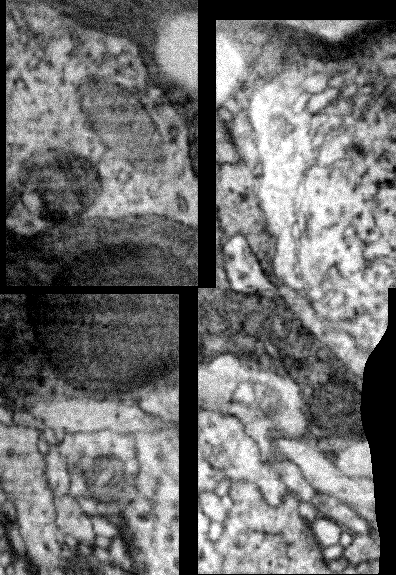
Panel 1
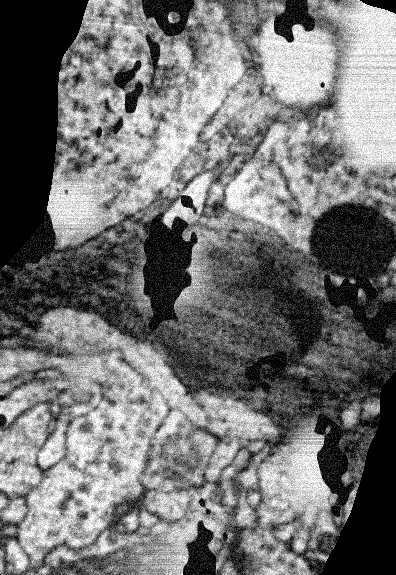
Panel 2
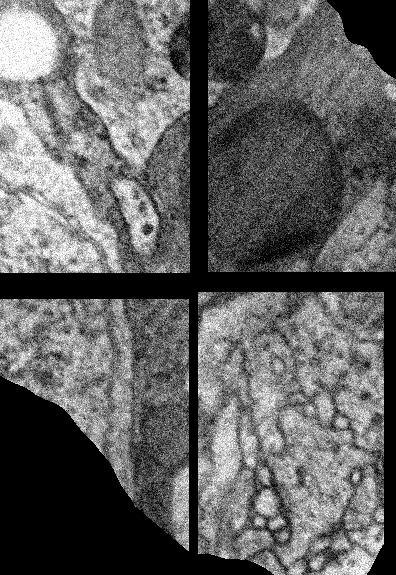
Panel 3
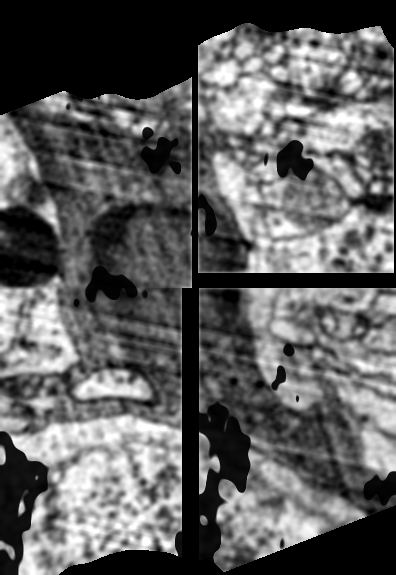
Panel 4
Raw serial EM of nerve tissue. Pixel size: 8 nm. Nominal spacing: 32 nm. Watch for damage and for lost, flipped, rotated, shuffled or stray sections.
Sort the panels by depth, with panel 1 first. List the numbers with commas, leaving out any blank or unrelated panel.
1, 3, 4, 2

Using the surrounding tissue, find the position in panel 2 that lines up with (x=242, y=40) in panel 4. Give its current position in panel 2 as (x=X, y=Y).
(x=333, y=528)

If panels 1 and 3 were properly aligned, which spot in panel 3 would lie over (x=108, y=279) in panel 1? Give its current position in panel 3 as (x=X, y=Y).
(x=261, y=142)

